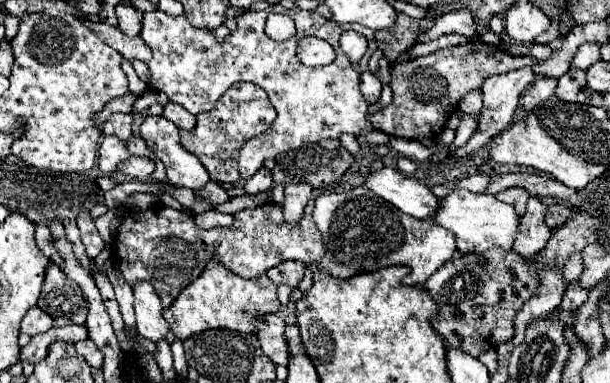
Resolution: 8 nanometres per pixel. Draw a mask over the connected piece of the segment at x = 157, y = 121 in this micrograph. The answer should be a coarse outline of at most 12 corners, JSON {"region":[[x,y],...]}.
{"region":[[144,118],[153,142],[171,184],[191,190],[209,182],[205,166],[177,142],[173,122]]}

